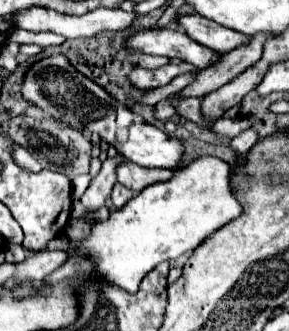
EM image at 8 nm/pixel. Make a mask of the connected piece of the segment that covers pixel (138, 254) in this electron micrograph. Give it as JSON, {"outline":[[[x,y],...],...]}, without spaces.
{"outline":[[[200,156],[174,170],[172,180],[148,186],[122,210],[112,212],[108,220],[98,220],[92,226],[92,234],[78,244],[78,250],[94,260],[100,280],[136,292],[150,268],[198,248],[208,236],[240,214],[242,204],[232,190],[230,164],[220,158]]]}

